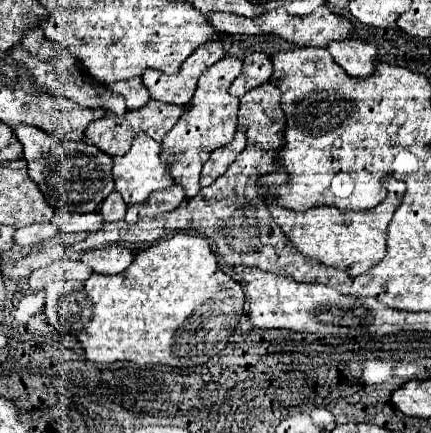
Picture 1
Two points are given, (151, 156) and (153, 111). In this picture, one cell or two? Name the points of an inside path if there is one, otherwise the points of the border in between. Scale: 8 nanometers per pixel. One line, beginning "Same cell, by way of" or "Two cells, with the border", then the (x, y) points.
Two cells, with the border (113, 158), (128, 153), (135, 136), (140, 132), (153, 138), (160, 144)

